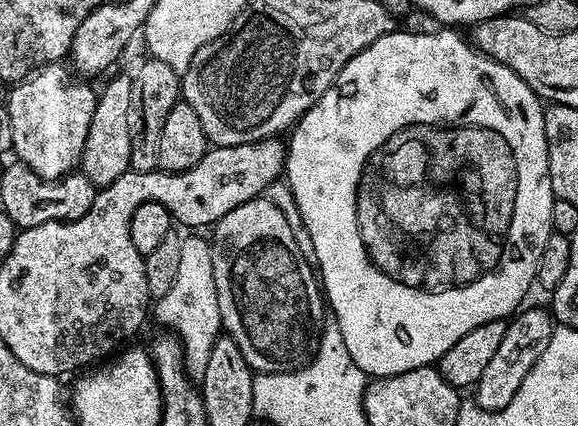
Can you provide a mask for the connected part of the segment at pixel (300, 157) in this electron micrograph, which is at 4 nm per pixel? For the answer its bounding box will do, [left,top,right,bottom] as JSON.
[284,28,554,378]

